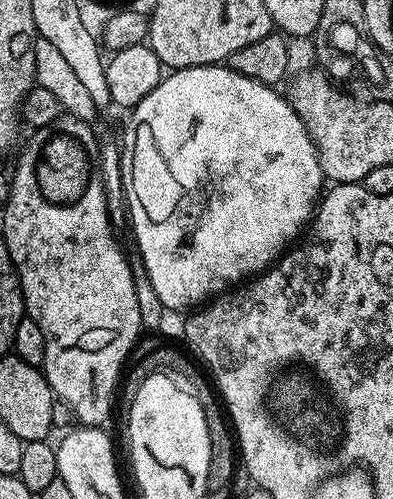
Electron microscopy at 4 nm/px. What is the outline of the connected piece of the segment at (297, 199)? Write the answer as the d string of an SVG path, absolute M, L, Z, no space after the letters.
M226 66L178 68L171 74L165 75L159 86L141 104L135 105L136 145L130 173L132 197L128 200L128 208L132 211L132 230L136 234L136 244L140 247L139 259L147 270L150 282L165 309L195 309L236 286L231 284L244 279L247 281L263 273L297 239L295 236L300 231L300 235L305 231L306 225L311 221L314 205L322 196L320 160L316 156L316 148L304 124L292 109L291 103L281 93L280 97L276 91L275 87L254 82L237 72L231 72Z

